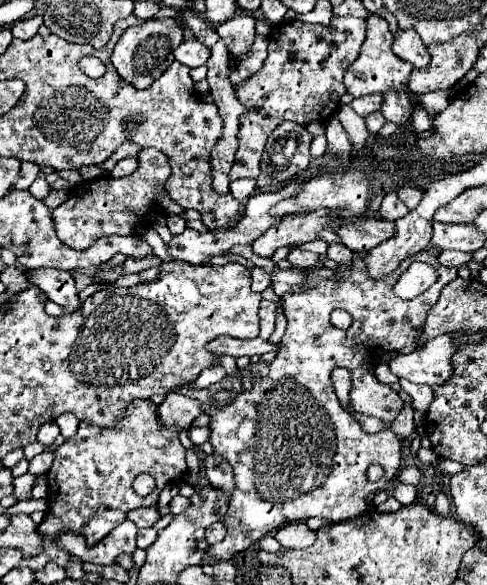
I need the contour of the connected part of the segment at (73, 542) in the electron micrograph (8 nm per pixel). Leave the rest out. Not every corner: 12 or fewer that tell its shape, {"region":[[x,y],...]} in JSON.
{"region":[[124,520],[96,548],[76,532],[60,544],[82,562],[108,566],[136,550],[136,524]]}

